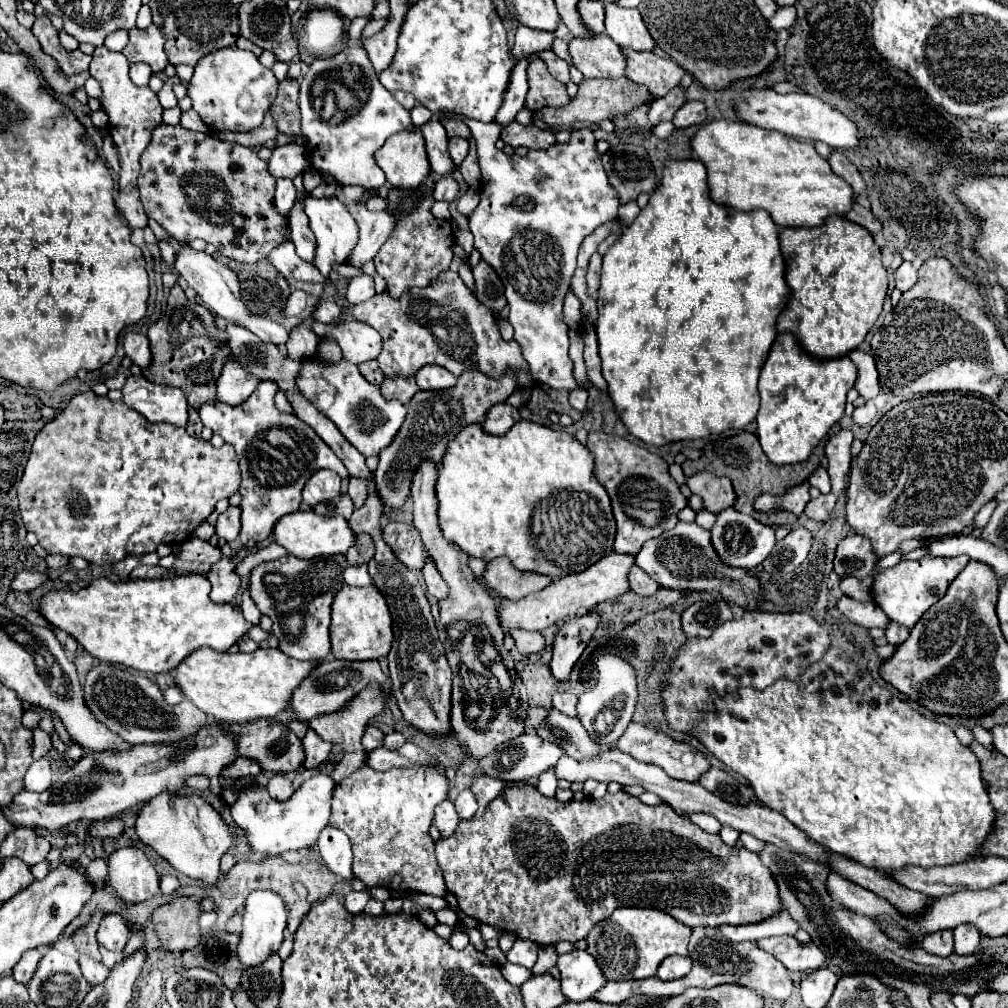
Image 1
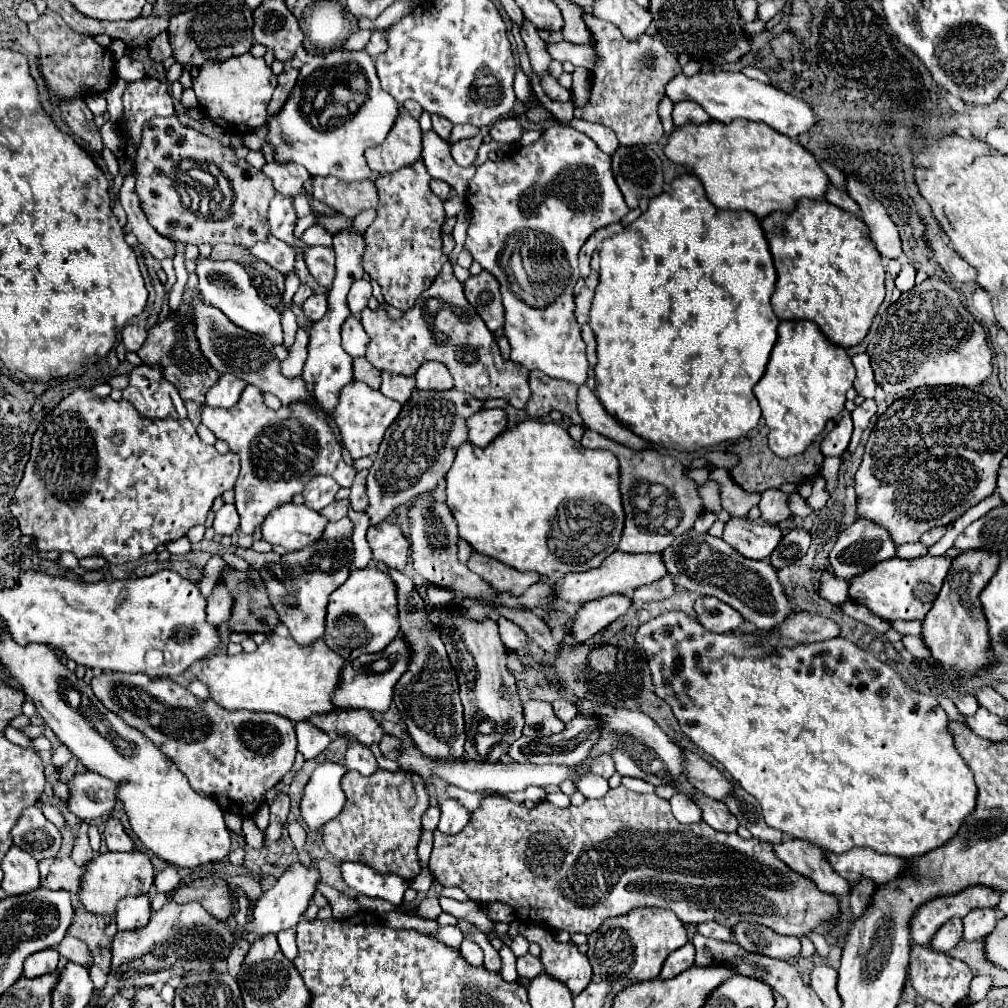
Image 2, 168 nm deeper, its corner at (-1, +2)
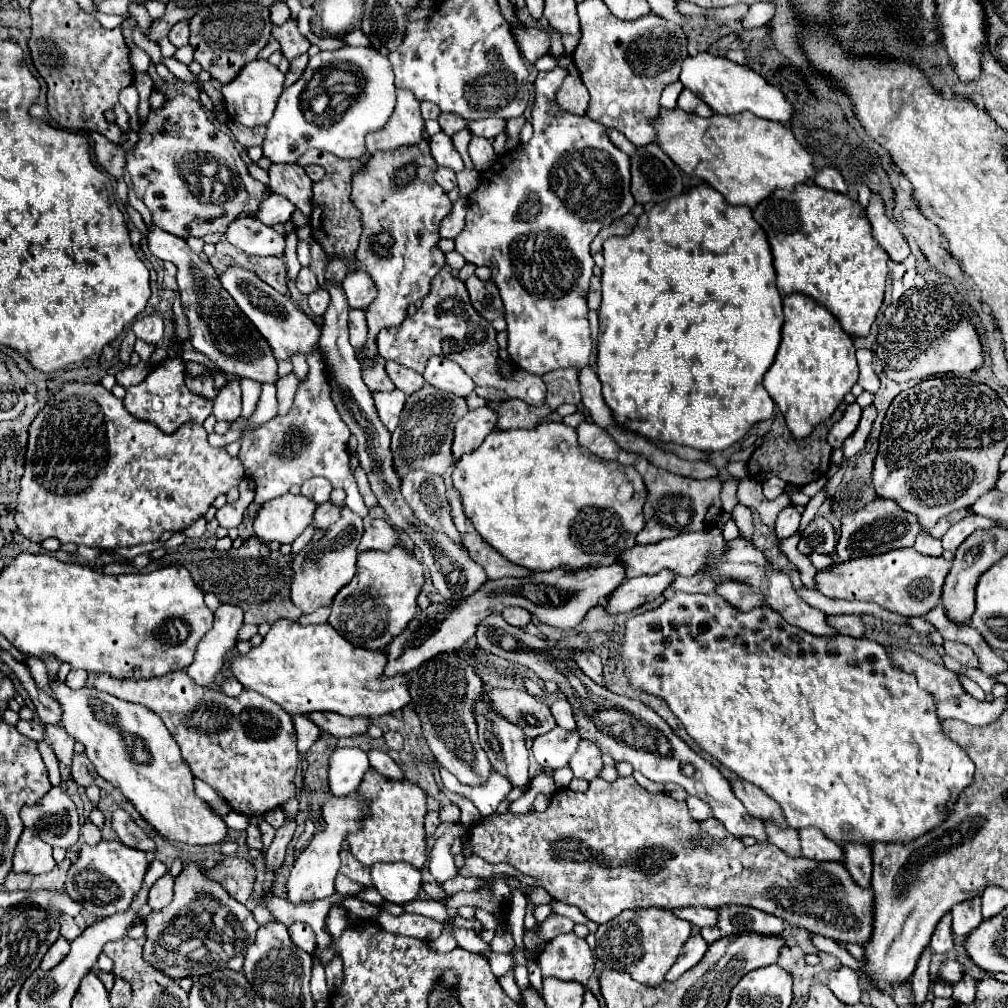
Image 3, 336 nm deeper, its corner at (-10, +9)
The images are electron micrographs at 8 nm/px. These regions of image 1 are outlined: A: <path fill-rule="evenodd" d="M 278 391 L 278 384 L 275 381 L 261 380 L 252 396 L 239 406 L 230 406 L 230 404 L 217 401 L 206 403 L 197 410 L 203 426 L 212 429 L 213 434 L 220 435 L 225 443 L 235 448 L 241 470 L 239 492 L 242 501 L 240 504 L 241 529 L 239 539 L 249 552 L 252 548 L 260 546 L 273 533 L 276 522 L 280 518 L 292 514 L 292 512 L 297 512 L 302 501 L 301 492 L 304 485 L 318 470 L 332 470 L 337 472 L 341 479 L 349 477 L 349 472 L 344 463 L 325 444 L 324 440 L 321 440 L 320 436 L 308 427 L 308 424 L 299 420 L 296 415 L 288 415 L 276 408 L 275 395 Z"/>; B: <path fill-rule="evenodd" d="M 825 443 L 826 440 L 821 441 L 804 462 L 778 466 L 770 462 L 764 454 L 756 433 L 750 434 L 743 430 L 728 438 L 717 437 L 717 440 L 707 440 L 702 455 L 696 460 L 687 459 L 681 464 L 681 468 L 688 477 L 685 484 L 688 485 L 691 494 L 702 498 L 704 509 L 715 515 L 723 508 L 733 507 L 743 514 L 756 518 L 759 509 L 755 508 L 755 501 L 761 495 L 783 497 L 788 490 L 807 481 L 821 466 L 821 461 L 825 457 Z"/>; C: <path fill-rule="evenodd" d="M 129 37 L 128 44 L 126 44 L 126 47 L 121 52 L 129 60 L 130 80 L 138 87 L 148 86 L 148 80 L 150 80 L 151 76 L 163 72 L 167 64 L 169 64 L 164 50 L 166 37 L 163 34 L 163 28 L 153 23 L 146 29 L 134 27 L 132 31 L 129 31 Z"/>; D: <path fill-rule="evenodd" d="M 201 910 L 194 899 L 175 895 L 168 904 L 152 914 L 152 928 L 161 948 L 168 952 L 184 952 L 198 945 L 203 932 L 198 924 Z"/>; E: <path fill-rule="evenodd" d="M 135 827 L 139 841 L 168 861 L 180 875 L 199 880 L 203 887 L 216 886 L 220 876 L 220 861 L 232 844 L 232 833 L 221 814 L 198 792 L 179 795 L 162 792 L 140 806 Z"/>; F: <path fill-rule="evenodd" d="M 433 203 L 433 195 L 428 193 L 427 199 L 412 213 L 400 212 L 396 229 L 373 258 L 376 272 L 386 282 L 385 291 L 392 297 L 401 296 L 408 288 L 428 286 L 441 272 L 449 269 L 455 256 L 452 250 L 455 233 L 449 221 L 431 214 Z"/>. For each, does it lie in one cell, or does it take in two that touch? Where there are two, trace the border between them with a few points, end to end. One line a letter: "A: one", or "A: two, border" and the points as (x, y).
A: one
B: two, border (688, 477), (703, 469), (718, 476), (727, 477), (733, 487), (733, 507)
C: two, border (129, 63), (142, 61), (153, 73)
D: one
E: one
F: one

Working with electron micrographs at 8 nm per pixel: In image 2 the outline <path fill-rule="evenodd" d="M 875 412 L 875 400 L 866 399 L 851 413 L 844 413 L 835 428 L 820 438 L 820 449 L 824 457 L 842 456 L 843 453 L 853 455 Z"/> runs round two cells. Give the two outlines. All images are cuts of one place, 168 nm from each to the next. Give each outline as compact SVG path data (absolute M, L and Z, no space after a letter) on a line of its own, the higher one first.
M866 399L861 405L857 406L851 413L852 422L854 424L854 430L851 435L851 441L847 447L846 453L853 455L855 449L858 447L859 442L862 438L863 431L866 430L871 417L876 414L876 402L873 399Z
M846 412L835 428L820 438L820 449L824 457L842 456L846 453L853 430L852 418L850 413Z

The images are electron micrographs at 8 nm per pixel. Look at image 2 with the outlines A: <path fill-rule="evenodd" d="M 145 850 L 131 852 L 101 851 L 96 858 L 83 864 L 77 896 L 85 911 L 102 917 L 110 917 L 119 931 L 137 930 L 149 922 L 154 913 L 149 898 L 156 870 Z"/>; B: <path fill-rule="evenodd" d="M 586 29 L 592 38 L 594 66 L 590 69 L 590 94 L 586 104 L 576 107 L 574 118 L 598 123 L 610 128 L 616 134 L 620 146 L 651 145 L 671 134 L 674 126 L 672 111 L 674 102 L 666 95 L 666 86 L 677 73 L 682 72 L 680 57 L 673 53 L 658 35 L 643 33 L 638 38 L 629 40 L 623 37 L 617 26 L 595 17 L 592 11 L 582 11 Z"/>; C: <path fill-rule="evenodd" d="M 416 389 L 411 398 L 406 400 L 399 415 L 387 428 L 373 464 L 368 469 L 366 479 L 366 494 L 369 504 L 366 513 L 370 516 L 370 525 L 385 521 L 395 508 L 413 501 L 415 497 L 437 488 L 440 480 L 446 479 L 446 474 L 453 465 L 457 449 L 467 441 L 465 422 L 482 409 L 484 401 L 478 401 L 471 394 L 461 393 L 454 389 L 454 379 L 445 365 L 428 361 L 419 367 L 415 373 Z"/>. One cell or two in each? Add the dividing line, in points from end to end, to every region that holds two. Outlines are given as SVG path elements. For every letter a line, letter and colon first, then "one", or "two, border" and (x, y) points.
A: two, border (146, 893), (126, 895), (115, 906), (114, 919)
B: two, border (666, 95), (658, 102), (657, 107), (658, 118), (665, 135)
C: two, border (453, 388), (450, 387), (442, 391), (416, 389)

